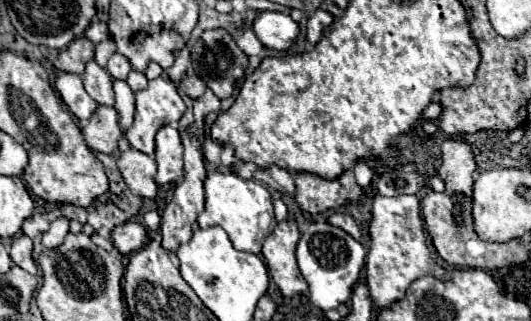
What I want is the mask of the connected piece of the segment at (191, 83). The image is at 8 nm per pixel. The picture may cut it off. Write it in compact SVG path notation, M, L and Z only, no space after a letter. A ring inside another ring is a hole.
M195 75L195 77L183 77L183 81L181 81L179 87L181 87L181 91L183 91L185 95L189 95L191 99L203 97L203 93L205 93L205 89L207 89L205 81L199 79L197 75Z

